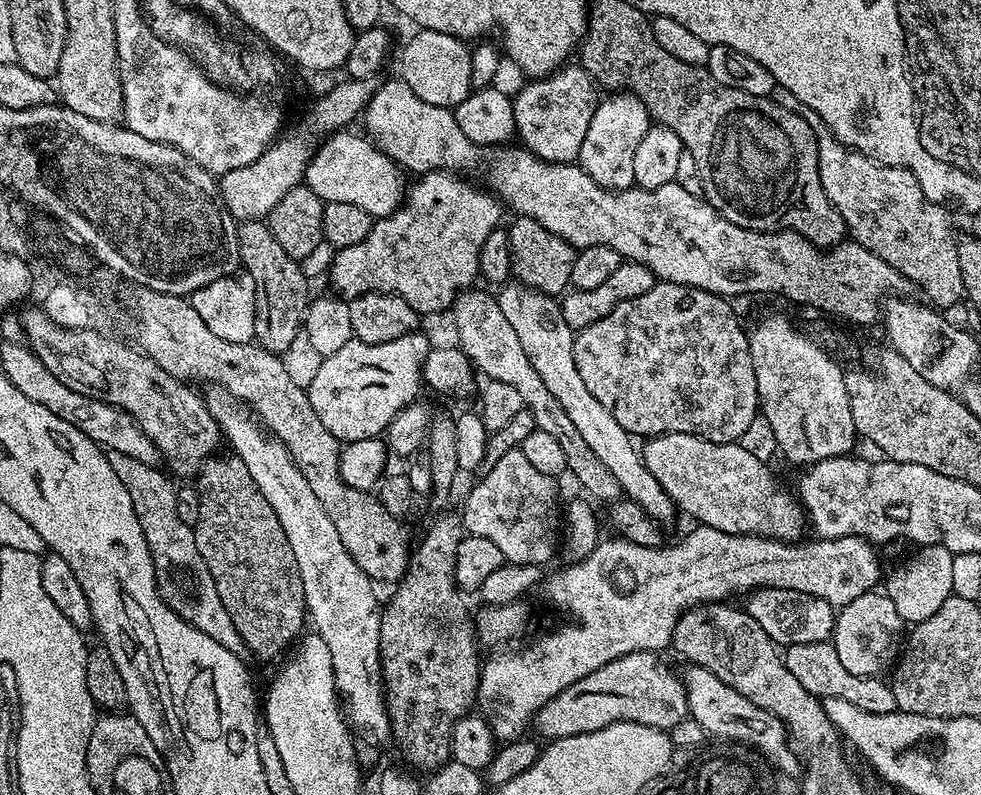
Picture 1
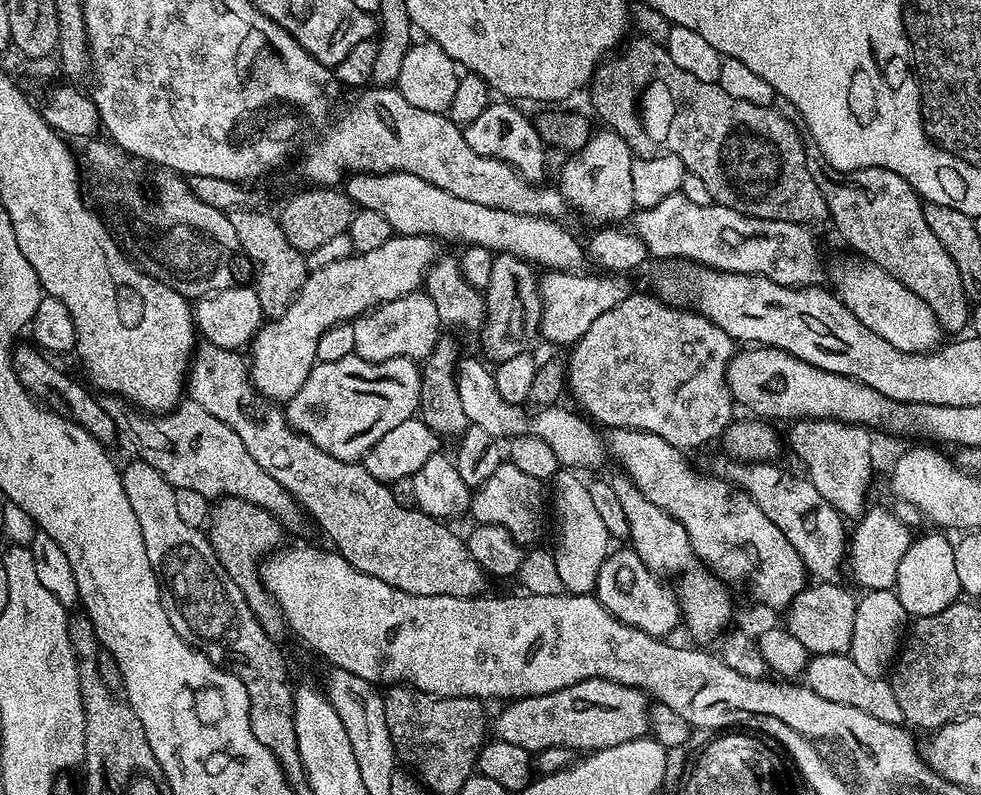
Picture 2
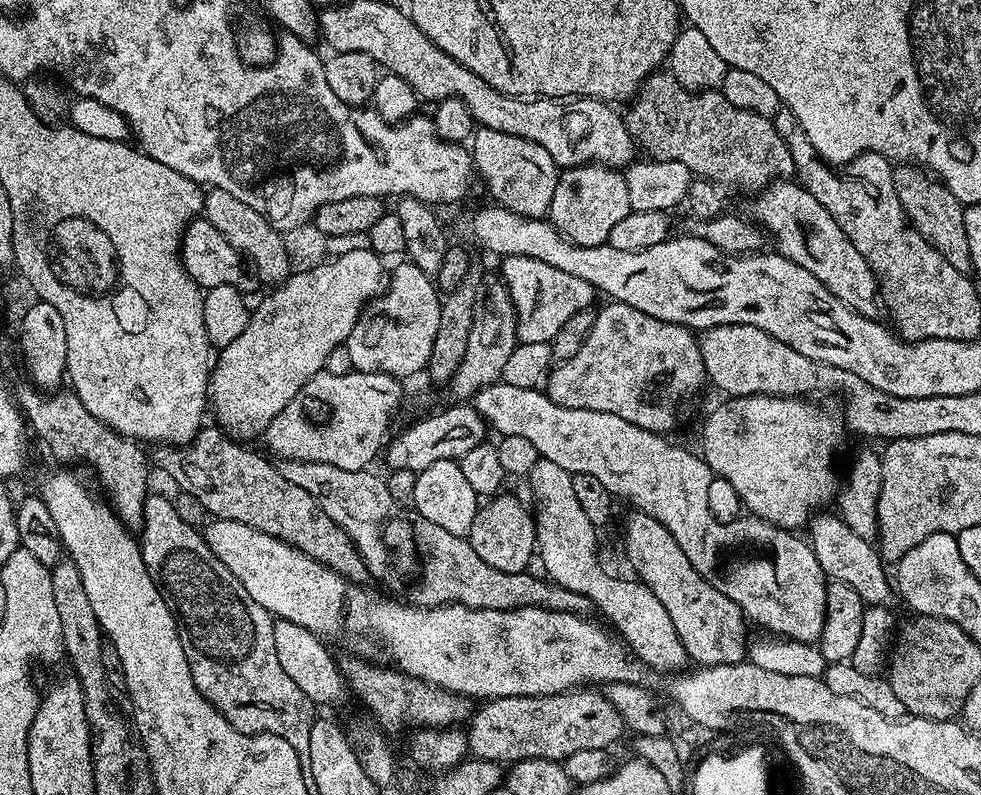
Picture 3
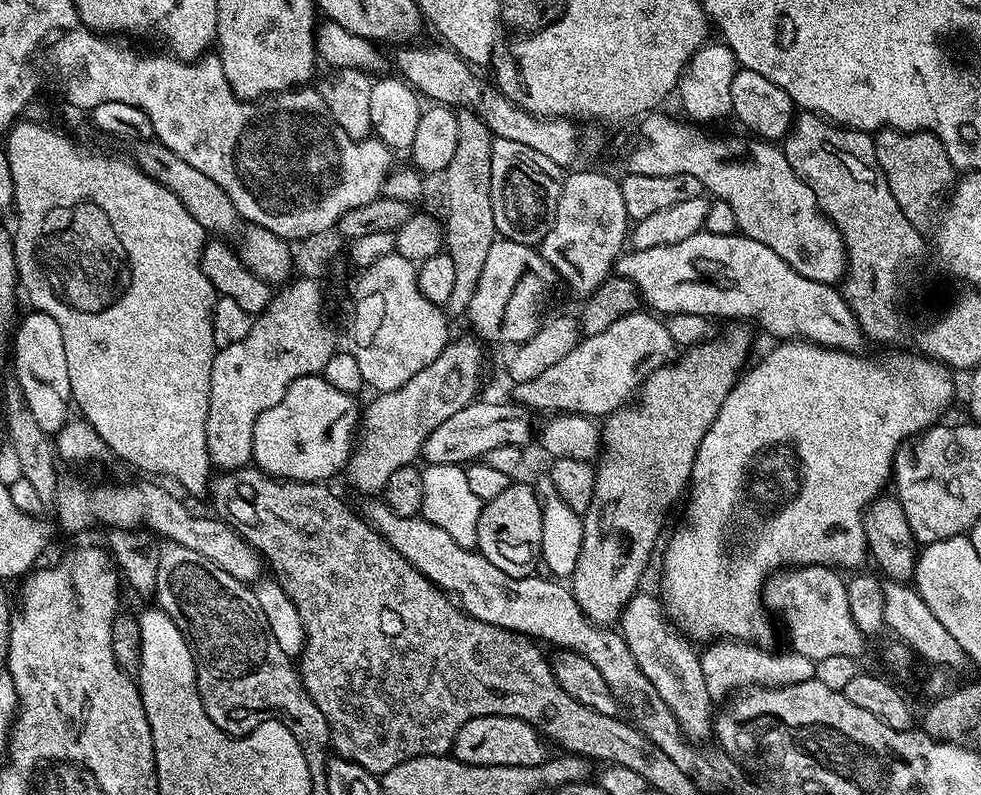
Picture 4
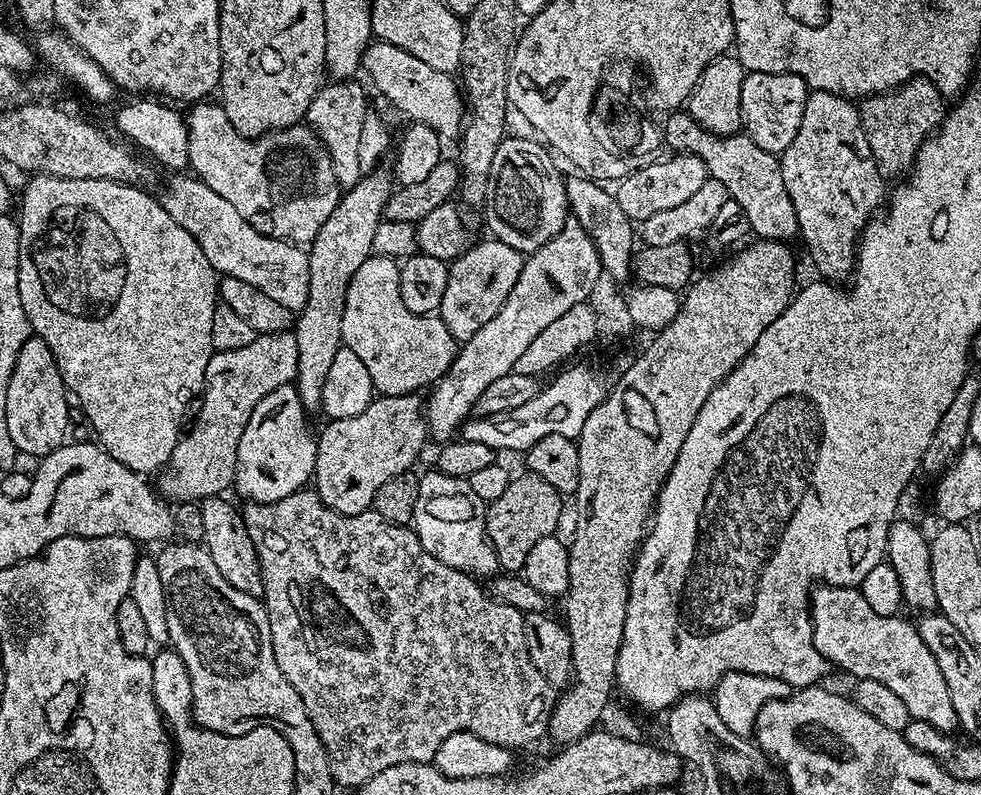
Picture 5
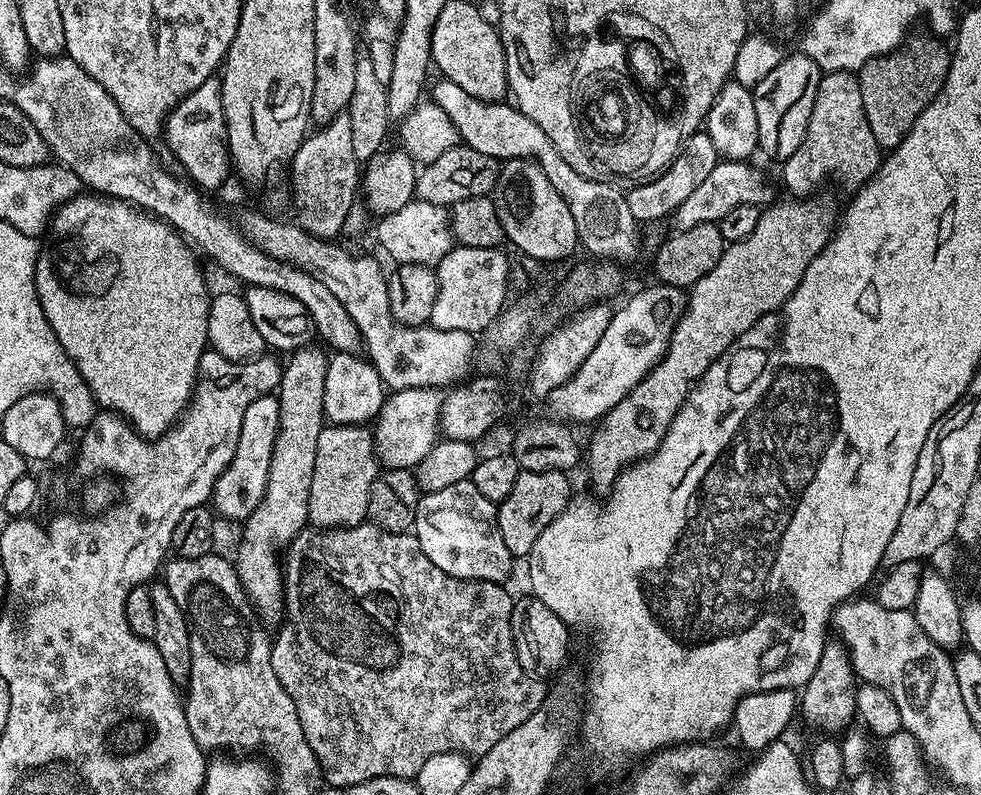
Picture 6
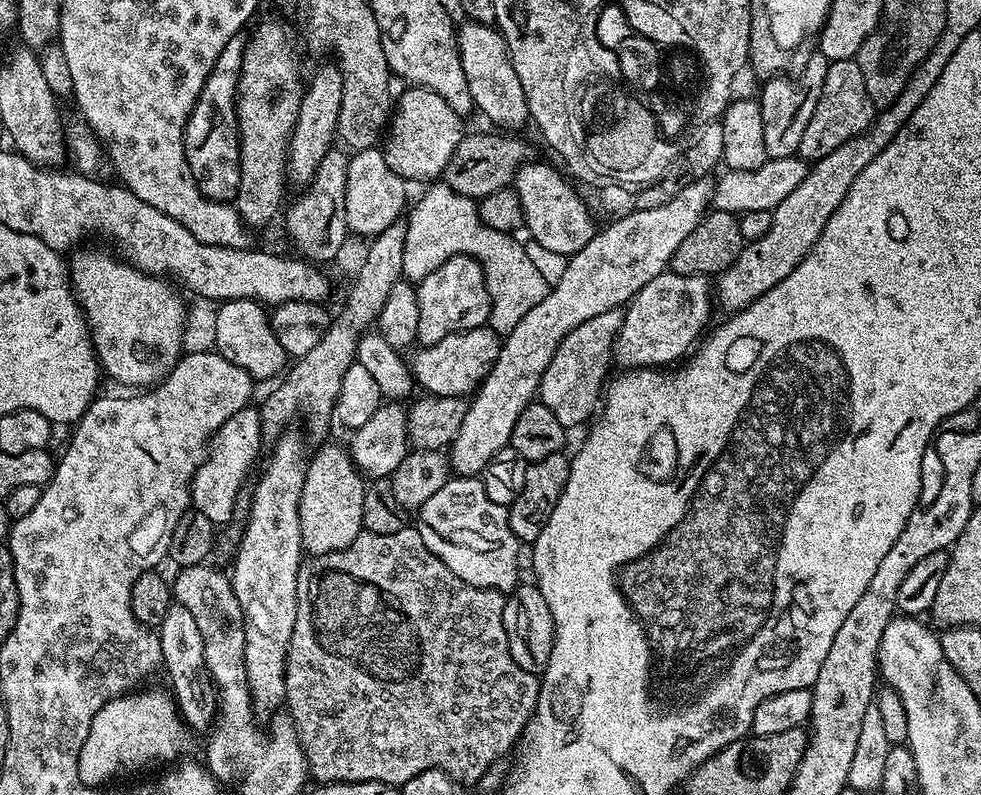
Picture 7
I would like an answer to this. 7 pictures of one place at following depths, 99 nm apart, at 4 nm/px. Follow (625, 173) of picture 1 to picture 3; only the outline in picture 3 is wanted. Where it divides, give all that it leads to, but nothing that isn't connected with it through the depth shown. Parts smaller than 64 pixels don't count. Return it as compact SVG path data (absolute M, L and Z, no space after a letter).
M583 164L578 168L563 169L556 177L556 189L552 205L548 211L550 223L558 229L562 235L567 236L572 243L578 246L590 248L599 244L608 243L608 235L626 214L632 211L630 206L630 193L626 191L626 178L624 172L607 168L604 164Z

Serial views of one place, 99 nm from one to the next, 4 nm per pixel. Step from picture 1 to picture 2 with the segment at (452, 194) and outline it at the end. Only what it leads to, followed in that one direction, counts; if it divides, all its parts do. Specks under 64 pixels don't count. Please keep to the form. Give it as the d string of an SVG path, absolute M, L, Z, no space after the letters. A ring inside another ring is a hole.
M392 235L378 250L356 252L322 270L308 273L302 290L290 302L286 314L261 323L250 341L252 384L267 400L287 402L302 390L302 382L318 363L318 338L336 324L347 324L372 311L377 304L417 291L425 282L438 255L437 241L430 236ZM281 400L281 401L280 401Z

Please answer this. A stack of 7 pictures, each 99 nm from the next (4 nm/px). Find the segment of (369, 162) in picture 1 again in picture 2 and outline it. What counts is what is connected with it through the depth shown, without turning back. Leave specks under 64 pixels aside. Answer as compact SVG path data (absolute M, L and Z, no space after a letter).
M358 172L346 180L346 195L357 209L374 210L390 222L393 233L430 236L437 241L453 240L459 246L482 246L493 254L509 252L533 266L554 272L580 272L586 264L586 248L554 218L514 214L454 198L446 190L405 172Z

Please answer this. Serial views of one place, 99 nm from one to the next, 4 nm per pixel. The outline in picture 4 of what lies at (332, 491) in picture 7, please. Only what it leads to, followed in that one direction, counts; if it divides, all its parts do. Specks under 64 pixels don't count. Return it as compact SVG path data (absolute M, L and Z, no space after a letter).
M467 335L445 344L442 354L438 354L430 366L414 374L410 382L402 382L398 390L373 395L368 408L366 404L358 425L358 439L346 465L350 487L360 492L383 493L394 470L417 463L426 438L434 434L434 429L477 399L484 352L480 349L481 341L475 335Z

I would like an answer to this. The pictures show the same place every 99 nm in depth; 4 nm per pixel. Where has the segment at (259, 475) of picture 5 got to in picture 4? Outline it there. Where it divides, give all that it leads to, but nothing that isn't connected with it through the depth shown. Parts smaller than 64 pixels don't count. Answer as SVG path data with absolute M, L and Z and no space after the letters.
M320 374L290 382L286 394L282 394L282 402L258 414L258 422L254 422L255 467L277 480L331 481L331 476L347 465L358 436L362 408L356 405L356 399L353 393L334 390Z

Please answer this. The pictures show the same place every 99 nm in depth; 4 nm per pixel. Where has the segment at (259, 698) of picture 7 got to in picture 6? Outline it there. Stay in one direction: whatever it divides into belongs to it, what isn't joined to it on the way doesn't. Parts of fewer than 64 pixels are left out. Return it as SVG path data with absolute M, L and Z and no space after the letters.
M323 347L297 348L287 357L280 374L278 399L280 429L270 458L270 474L262 502L243 521L244 533L234 555L234 567L240 584L257 616L268 626L285 619L284 570L282 552L309 523L310 482L314 478L314 454L318 454L318 434L326 427L322 410L322 389L326 387L326 366L329 353Z

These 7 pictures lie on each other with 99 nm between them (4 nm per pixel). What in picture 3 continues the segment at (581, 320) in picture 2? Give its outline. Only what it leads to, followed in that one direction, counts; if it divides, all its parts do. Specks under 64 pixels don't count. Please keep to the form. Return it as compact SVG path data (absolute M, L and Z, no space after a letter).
M506 256L501 264L504 264L500 268L504 275L501 276L502 282L512 297L512 305L516 307L516 339L521 344L552 344L562 326L576 312L591 309L592 299L598 296L597 289L590 282L582 282L582 278L566 274L566 270L554 270L554 266L538 262L538 258Z

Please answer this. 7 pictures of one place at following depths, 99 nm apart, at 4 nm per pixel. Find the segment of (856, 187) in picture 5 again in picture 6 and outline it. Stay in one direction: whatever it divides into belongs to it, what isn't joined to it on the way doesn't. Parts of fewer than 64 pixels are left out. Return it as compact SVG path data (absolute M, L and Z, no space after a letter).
M826 72L818 82L818 94L814 94L814 110L810 110L810 122L806 126L806 138L802 146L782 162L784 184L796 198L808 198L823 180L833 176L845 180L851 186L862 186L880 169L882 149L870 134L870 122L866 122L866 110L862 110L862 90L859 79L850 72Z

